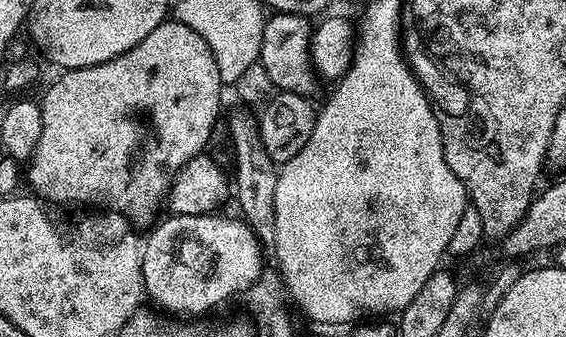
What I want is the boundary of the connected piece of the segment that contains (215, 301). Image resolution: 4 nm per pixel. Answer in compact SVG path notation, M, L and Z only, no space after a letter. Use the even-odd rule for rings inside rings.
M171 213L157 223L144 238L142 248L142 275L146 281L145 297L170 314L206 314L233 294L249 291L264 272L264 251L252 228L241 217L218 218L217 213L180 215Z

